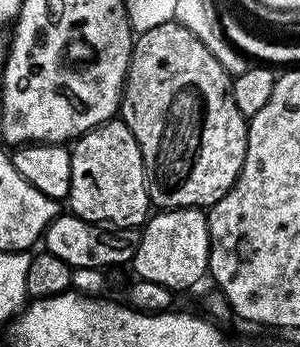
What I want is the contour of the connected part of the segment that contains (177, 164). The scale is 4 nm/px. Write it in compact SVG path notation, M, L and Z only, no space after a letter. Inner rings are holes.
M171 21L141 32L130 49L130 67L122 87L120 118L140 145L146 170L146 192L158 209L200 207L209 209L233 189L246 156L248 119L233 100L232 75L184 25Z

